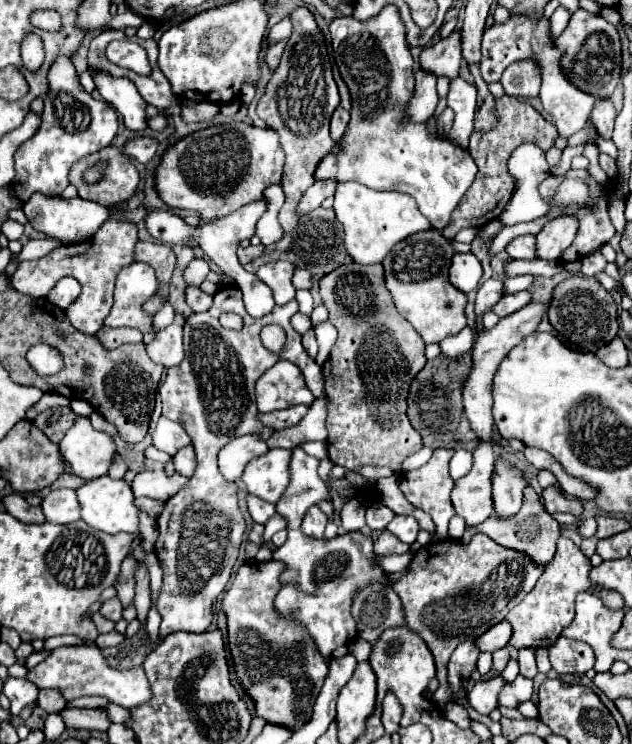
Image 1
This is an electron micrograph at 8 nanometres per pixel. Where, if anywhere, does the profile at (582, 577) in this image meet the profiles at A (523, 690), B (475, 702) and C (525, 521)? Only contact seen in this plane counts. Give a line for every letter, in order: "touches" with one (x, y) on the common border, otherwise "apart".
A: apart
B: apart
C: touches (555, 551)

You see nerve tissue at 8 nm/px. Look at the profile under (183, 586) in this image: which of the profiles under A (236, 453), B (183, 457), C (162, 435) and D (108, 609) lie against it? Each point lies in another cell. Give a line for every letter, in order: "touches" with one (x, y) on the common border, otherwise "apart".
A: touches (225, 445)
B: touches (195, 462)
C: touches (182, 427)
D: apart

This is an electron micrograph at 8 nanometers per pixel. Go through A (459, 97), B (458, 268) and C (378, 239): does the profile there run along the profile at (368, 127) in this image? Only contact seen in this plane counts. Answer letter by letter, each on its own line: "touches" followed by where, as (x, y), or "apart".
A: touches (456, 143)
B: apart
C: touches (394, 191)

